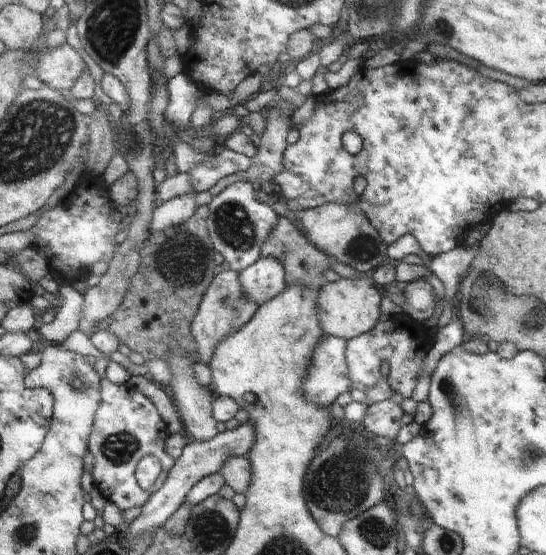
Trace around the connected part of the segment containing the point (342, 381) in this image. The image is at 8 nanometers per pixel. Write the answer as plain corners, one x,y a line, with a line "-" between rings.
326,335
313,356
312,366
308,370
308,375
305,376
304,392
308,400
313,401
315,405
321,405
323,409
334,403
340,394
353,389
346,352
347,340
334,335

